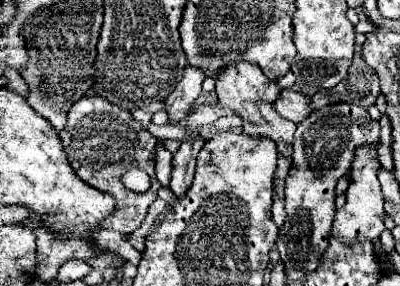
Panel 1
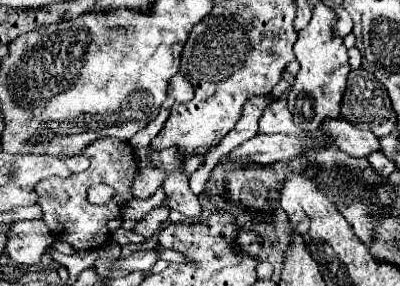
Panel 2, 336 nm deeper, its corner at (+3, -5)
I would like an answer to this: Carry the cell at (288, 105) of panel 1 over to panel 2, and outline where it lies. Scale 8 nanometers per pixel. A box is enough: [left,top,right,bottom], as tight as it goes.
[319,117,381,157]

